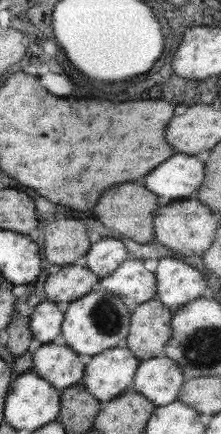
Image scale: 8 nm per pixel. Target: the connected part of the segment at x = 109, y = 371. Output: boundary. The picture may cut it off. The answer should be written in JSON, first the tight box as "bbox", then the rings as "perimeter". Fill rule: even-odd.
{"bbox":[80,346,139,402],"perimeter":[[[125,346],[107,348],[90,360],[80,382],[93,398],[109,402],[130,389],[139,361]]]}

